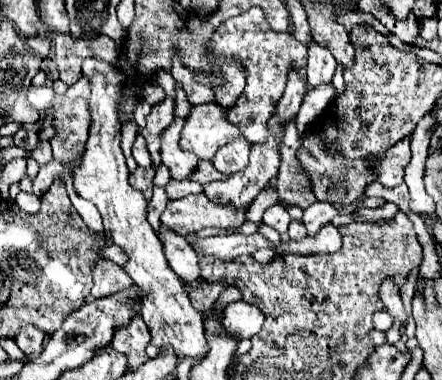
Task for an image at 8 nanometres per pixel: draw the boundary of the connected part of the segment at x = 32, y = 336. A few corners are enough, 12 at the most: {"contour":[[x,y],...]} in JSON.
{"contour":[[36,326],[20,330],[16,344],[28,358],[44,350],[44,334]]}

